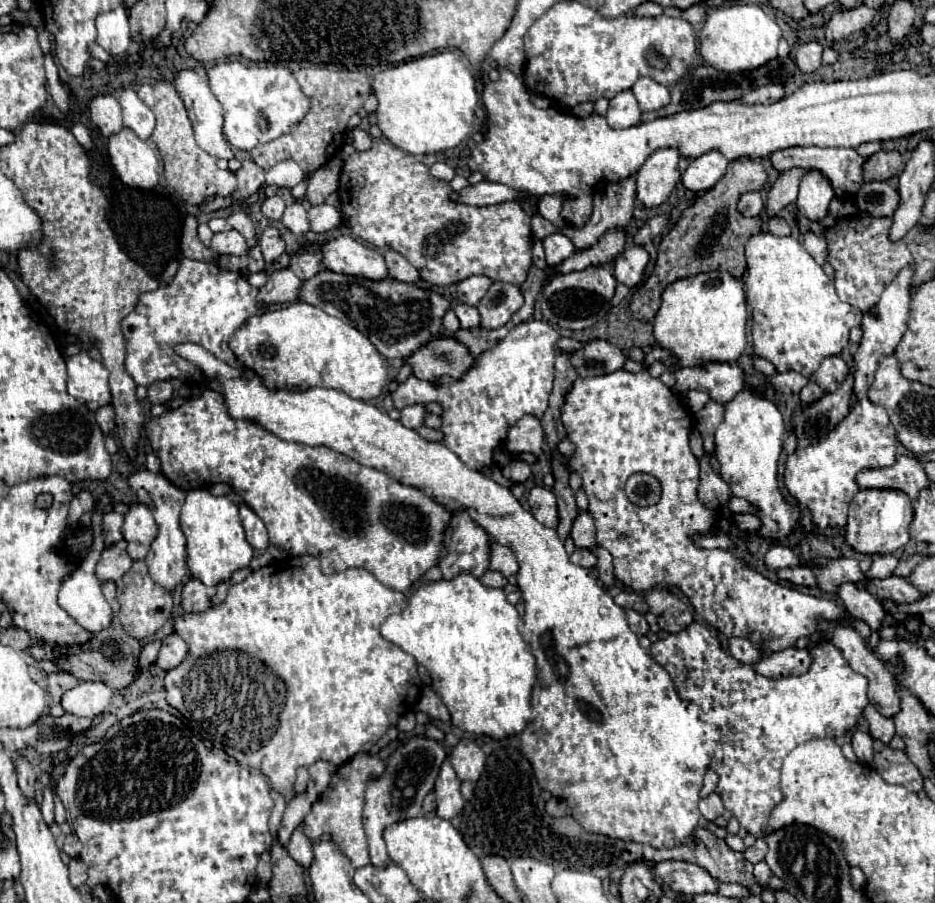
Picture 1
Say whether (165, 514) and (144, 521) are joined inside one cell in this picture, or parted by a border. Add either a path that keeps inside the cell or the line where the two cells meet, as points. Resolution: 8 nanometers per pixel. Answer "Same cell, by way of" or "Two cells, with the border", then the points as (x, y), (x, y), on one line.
Two cells, with the border (140, 502), (151, 509), (156, 519), (156, 524), (158, 524), (158, 535), (155, 537), (154, 542), (152, 542), (151, 550), (146, 556), (145, 561)

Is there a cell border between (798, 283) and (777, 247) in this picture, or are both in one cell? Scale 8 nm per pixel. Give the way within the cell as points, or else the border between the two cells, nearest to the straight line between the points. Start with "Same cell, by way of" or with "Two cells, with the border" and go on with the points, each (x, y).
Same cell, by way of (787, 265)

